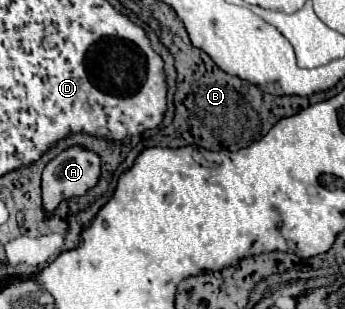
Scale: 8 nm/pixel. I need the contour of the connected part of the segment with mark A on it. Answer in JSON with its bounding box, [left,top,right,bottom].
[43,146,99,210]

